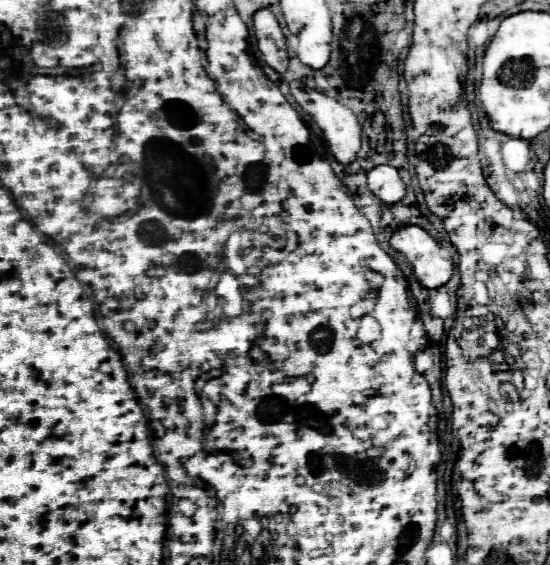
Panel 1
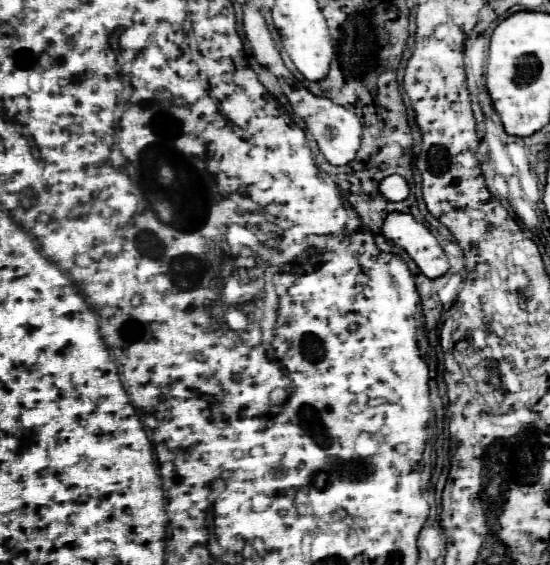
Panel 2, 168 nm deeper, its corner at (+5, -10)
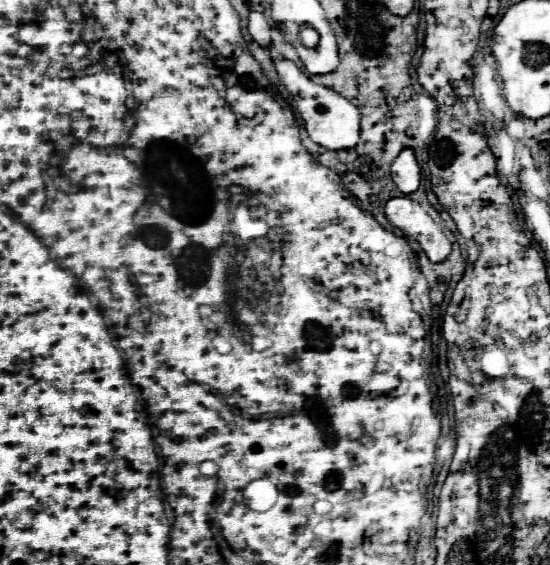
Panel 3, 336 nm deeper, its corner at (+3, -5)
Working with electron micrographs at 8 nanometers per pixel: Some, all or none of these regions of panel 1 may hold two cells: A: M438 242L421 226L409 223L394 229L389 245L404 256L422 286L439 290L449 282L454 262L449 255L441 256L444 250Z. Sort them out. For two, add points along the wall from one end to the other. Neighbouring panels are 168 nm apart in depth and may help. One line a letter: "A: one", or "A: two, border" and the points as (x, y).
A: one

